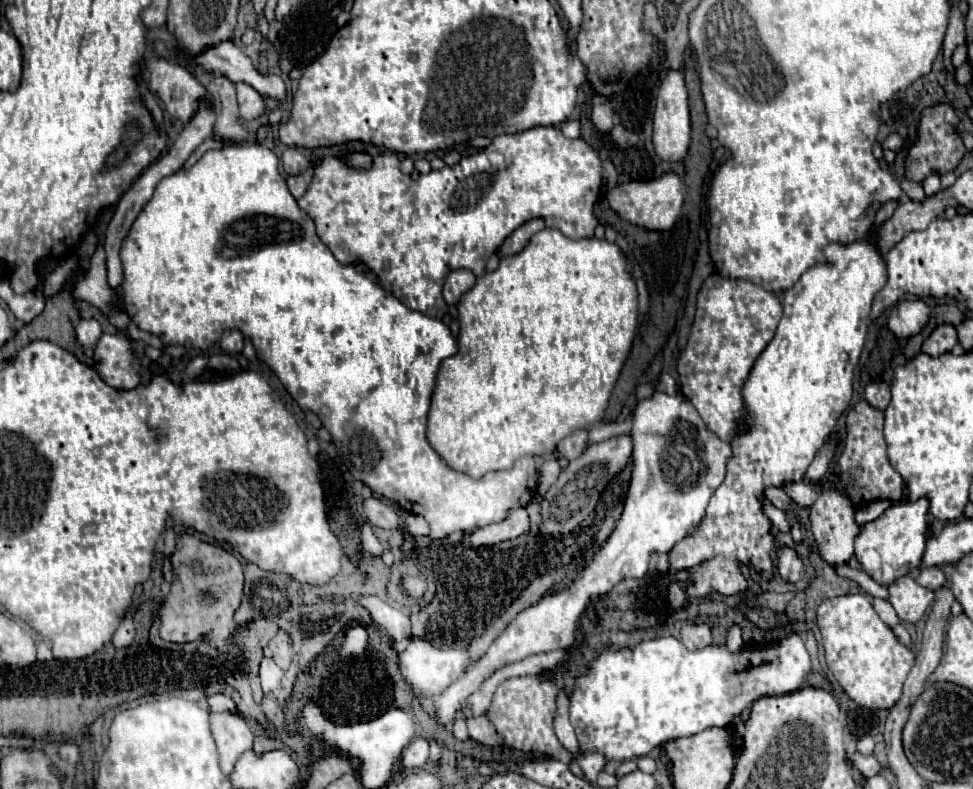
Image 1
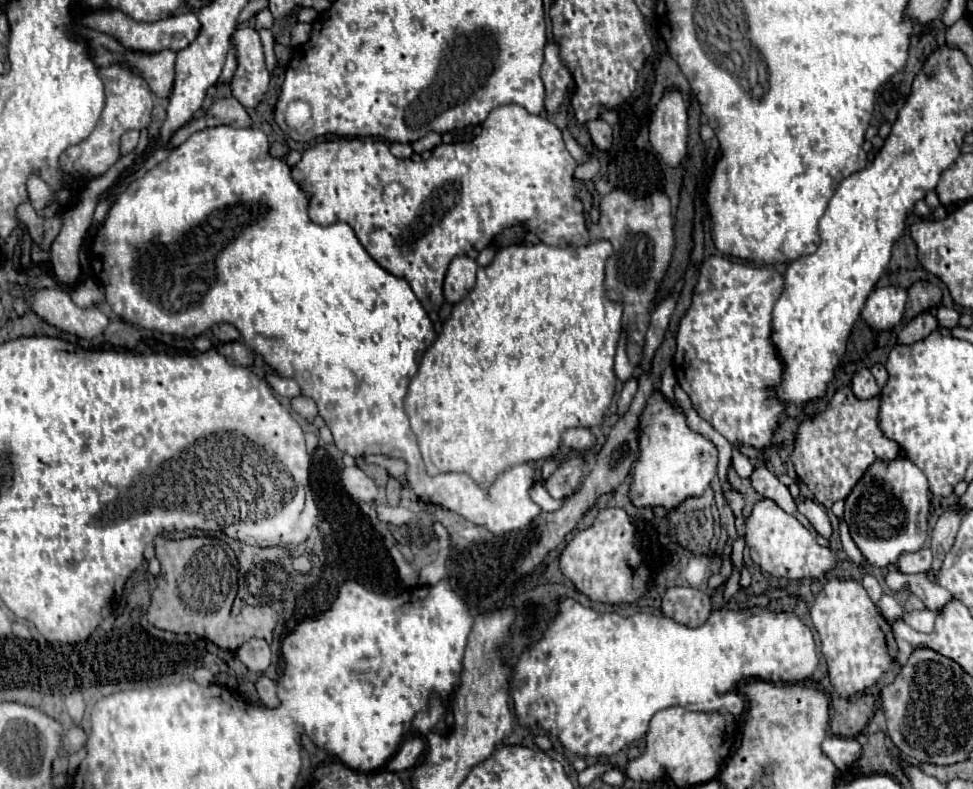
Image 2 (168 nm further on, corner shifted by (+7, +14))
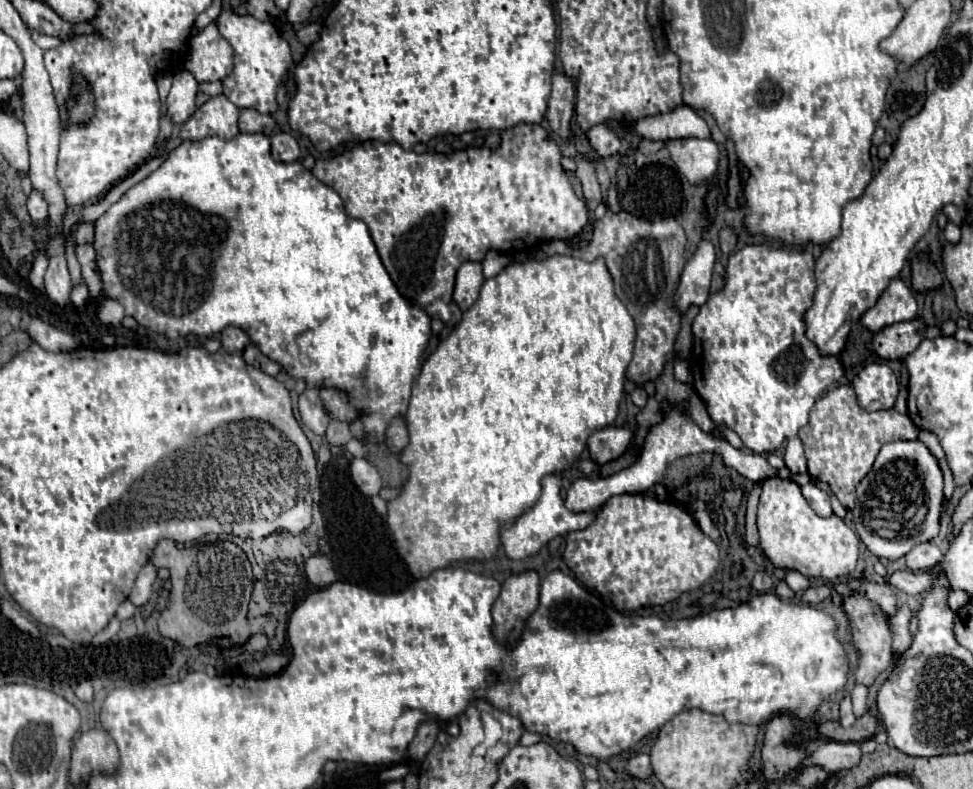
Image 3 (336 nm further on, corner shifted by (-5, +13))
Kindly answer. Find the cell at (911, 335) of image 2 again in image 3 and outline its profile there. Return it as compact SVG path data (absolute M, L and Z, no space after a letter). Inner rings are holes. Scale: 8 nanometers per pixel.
M921 318L913 322L899 322L885 326L873 336L871 348L883 360L901 360L921 344L923 328L925 324Z

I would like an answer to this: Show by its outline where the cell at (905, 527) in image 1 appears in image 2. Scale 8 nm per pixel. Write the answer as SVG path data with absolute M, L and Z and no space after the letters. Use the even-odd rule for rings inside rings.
M905 457L891 463L875 461L845 499L845 523L849 525L849 533L867 563L877 567L893 565L903 553L919 551L927 537L927 517L927 477Z

